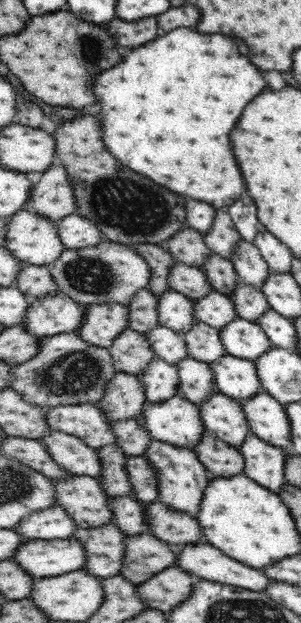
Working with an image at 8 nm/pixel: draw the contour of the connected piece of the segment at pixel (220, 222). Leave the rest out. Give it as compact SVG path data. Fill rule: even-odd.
M228 207L215 209L215 220L213 226L207 234L203 234L203 241L211 252L231 261L231 256L235 254L235 246L242 240L241 235L235 229Z

